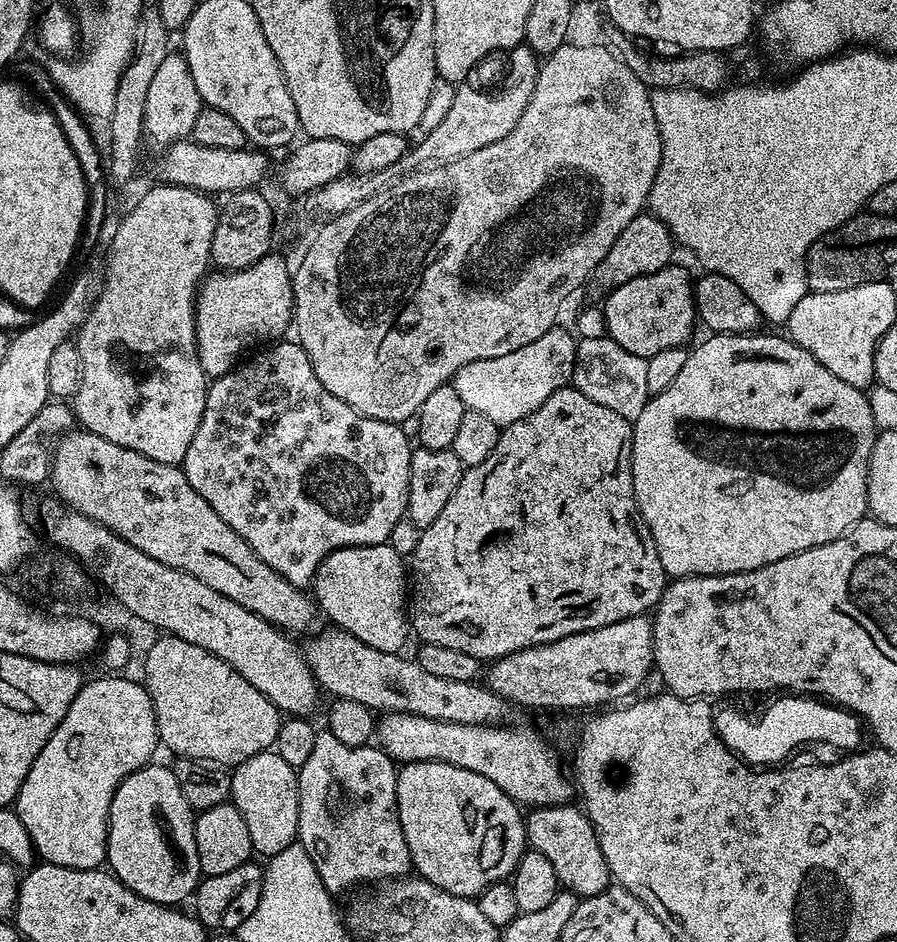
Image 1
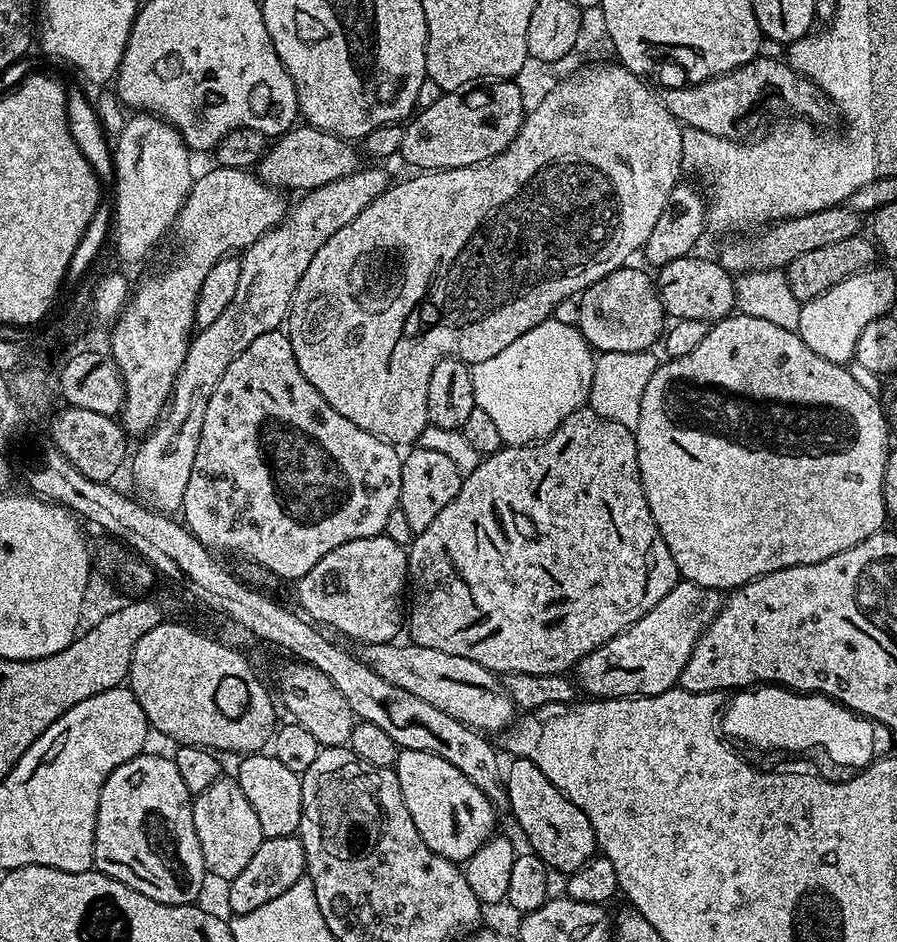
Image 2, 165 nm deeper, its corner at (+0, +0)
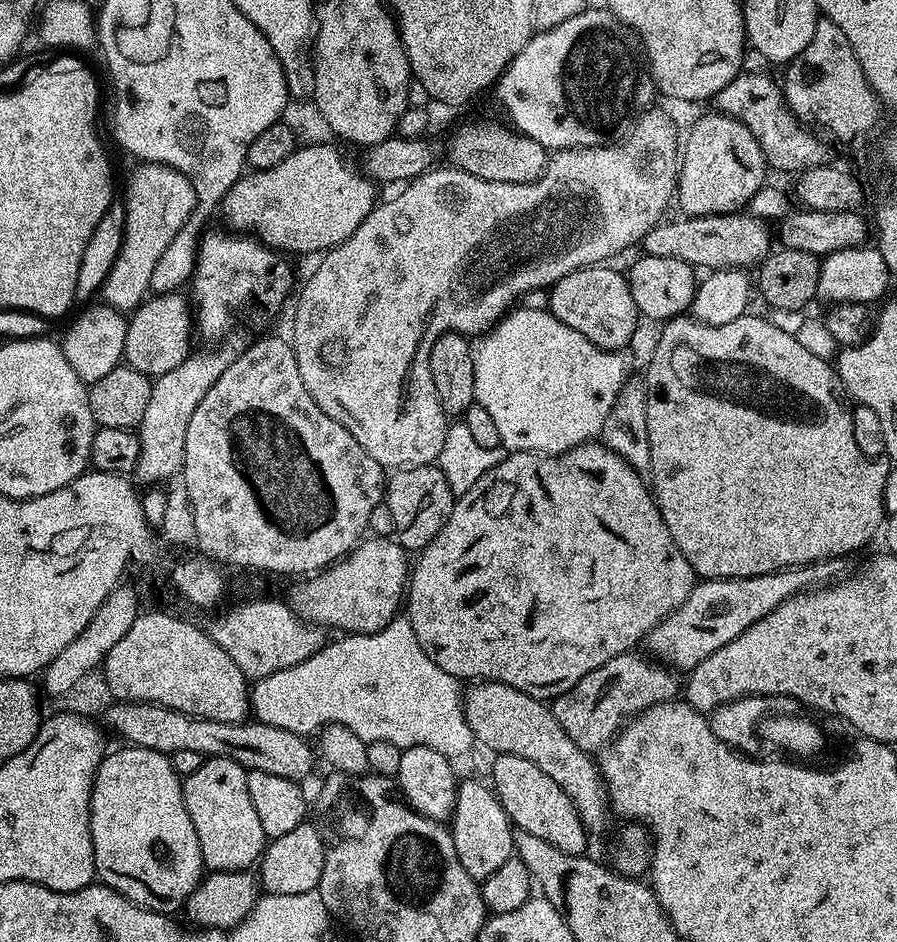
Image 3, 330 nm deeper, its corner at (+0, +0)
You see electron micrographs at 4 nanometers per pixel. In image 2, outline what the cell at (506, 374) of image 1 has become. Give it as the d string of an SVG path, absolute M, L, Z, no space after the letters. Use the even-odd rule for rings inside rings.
M549 318L534 326L534 330L526 330L518 342L510 342L510 346L494 354L494 358L471 365L476 406L486 410L498 434L502 434L505 445L535 444L554 434L554 430L558 430L558 426L562 426L570 414L588 404L595 365L594 349L584 340L579 328Z

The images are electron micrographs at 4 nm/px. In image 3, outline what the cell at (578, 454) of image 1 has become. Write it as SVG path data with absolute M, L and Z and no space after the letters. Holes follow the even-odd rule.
M602 442L580 444L558 456L546 456L539 452L505 455L499 464L495 464L470 490L466 490L466 494L455 497L446 526L438 530L438 534L416 559L406 590L406 618L414 626L414 634L431 660L442 666L446 674L455 676L461 682L497 680L545 702L566 694L582 678L586 678L590 670L598 670L598 666L610 662L610 658L633 651L636 643L647 638L658 622L665 620L671 612L678 610L678 606L682 606L682 602L686 602L690 590L698 583L695 570L690 562L686 562L686 554L682 554L682 550L678 550L678 542L670 538L670 530L666 530L666 522L645 477Z

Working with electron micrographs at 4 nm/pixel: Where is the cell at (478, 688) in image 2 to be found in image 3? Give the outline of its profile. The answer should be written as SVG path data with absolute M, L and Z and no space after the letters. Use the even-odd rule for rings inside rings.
M497 680L476 682L469 688L472 689L463 693L464 717L470 722L473 737L493 748L493 753L534 762L538 770L543 770L562 786L589 833L602 831L610 817L610 801L600 765L589 753L574 746L574 738L558 726L558 718L554 718L551 707L545 701L535 700L530 694L522 694L522 690L514 690L514 686L500 684Z

